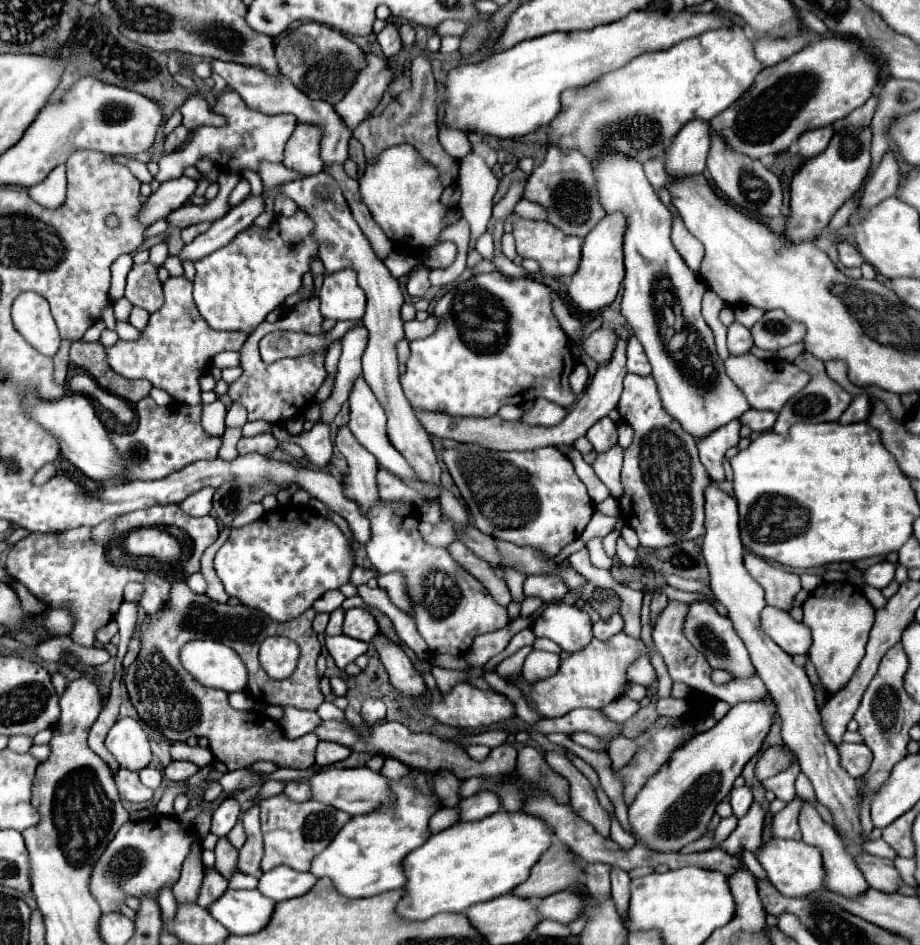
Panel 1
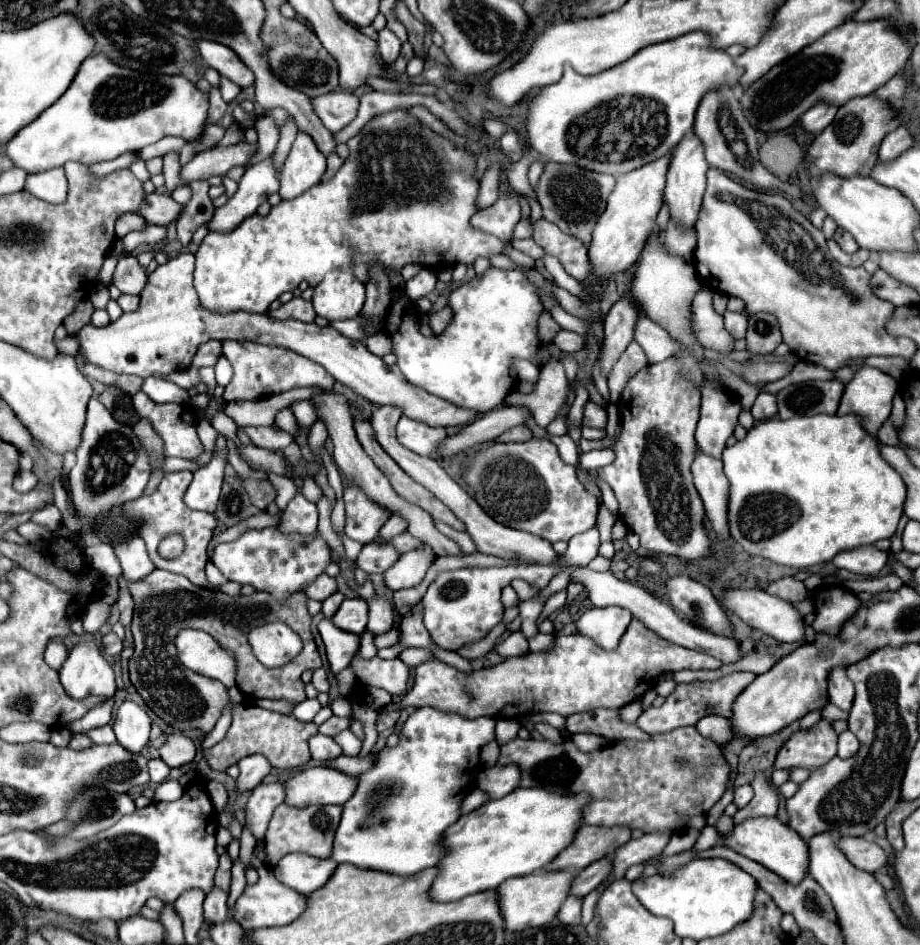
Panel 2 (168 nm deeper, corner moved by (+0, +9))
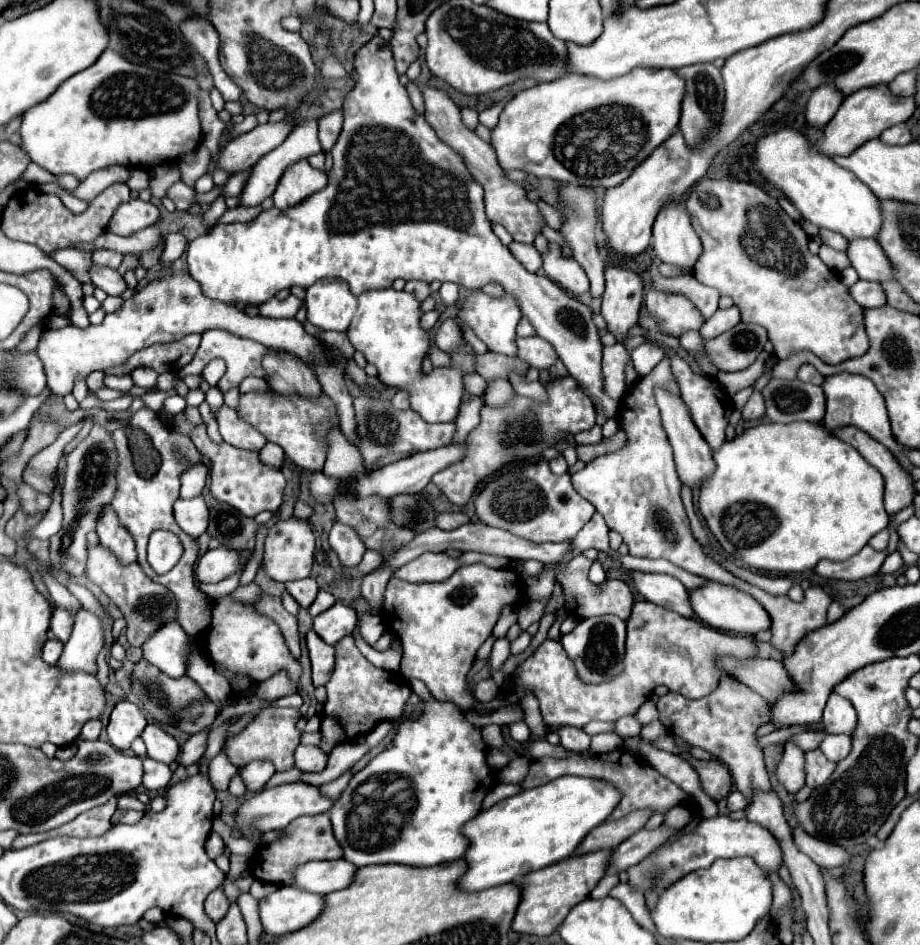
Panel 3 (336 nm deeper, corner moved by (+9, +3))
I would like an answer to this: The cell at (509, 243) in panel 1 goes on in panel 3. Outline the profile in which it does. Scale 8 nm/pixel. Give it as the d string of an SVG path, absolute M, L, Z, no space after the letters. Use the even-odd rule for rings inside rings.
M420 83L418 85L422 95L424 95L424 103L426 103L426 121L434 127L436 135L448 145L452 147L456 153L462 155L470 175L484 187L484 203L486 203L486 215L490 219L490 223L498 223L502 227L506 227L506 231L514 237L514 241L518 243L534 243L536 235L542 231L544 227L544 215L540 213L538 205L534 201L530 201L526 195L528 191L524 189L524 185L520 183L514 183L506 177L504 169L498 165L496 161L496 155L494 155L494 149L490 143L482 141L472 129L468 129L464 123L462 123L462 117L460 117L460 109L456 107L456 103L448 97L448 93L440 91L440 89L434 89L426 83Z

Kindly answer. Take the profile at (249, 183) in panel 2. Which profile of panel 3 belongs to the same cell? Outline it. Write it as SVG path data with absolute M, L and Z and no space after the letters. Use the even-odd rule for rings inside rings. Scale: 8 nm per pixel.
M306 119L306 121L302 121L302 123L286 137L286 141L284 141L280 147L276 147L276 149L270 151L268 155L264 155L264 157L252 167L252 177L248 179L248 183L246 183L246 187L244 187L244 193L240 195L242 205L244 205L244 207L260 205L266 197L270 197L270 195L274 193L280 177L284 175L284 171L286 171L292 163L296 163L296 161L300 161L300 159L308 159L310 155L316 155L316 153L320 153L320 151L322 151L322 147L320 147L320 141L318 141L318 119Z

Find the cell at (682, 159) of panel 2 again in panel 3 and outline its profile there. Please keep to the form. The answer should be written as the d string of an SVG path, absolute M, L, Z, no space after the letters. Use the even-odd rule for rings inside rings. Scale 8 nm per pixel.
M682 203L666 205L656 217L652 249L662 263L676 265L684 275L694 271L698 255L702 255L702 243L694 233L690 215Z

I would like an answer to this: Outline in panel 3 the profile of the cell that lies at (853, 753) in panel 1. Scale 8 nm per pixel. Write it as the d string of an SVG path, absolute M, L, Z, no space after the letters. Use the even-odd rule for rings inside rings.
M826 735L820 743L820 751L830 759L830 761L842 761L850 753L850 737L846 735Z

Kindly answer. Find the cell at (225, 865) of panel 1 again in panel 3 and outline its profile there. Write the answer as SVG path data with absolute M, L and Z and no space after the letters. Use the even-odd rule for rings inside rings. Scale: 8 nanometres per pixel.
M218 887L216 891L212 891L212 893L208 895L206 903L204 903L204 911L206 911L206 915L208 915L214 923L218 923L220 919L224 919L228 907L230 907L230 903L228 903L222 887Z

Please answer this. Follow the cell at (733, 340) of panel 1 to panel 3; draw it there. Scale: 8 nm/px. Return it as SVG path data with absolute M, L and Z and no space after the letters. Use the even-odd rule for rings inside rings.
M728 307L728 309L718 309L710 319L704 321L702 329L700 329L700 335L704 339L710 339L710 337L718 337L720 333L724 331L730 331L732 327L736 327L740 323L740 311L738 307Z

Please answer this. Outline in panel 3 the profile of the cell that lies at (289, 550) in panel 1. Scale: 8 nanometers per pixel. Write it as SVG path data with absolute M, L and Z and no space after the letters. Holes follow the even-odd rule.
M216 547L216 549L208 549L198 559L196 579L198 579L198 583L218 583L236 571L240 571L238 551L230 551L226 547Z

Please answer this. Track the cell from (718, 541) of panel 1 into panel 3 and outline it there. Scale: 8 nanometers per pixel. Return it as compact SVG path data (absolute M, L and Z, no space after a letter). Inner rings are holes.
M658 387L654 393L656 393L656 403L660 407L660 413L662 413L662 427L668 435L672 449L674 449L678 475L680 475L682 483L686 483L688 487L700 485L704 481L704 477L708 477L714 471L712 451L710 451L708 443L702 439L700 431L694 427L694 421L690 421L690 409L686 409L686 403L682 403L682 397L674 395L666 389L658 389Z

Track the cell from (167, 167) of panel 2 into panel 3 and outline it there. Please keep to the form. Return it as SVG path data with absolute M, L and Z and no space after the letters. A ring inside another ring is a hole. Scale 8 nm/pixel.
M176 183L168 189L168 197L176 203L176 211L188 211L196 203L196 191L184 183Z

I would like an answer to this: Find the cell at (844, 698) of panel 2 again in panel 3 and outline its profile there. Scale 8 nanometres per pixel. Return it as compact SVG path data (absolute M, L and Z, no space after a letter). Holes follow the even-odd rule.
M830 695L826 709L824 709L824 731L836 733L836 735L852 735L854 727L858 725L856 711L852 703L840 695Z

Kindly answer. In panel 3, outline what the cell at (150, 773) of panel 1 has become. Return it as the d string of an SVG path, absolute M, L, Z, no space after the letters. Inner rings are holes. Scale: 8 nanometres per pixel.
M144 759L144 787L148 791L166 789L172 779L172 771L166 763L158 763L154 759Z

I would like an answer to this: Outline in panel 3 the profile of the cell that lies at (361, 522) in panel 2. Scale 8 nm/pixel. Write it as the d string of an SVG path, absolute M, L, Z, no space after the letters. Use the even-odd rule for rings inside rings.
M334 523L330 531L330 547L336 551L342 567L356 567L362 561L362 555L366 551L356 531L342 523Z

